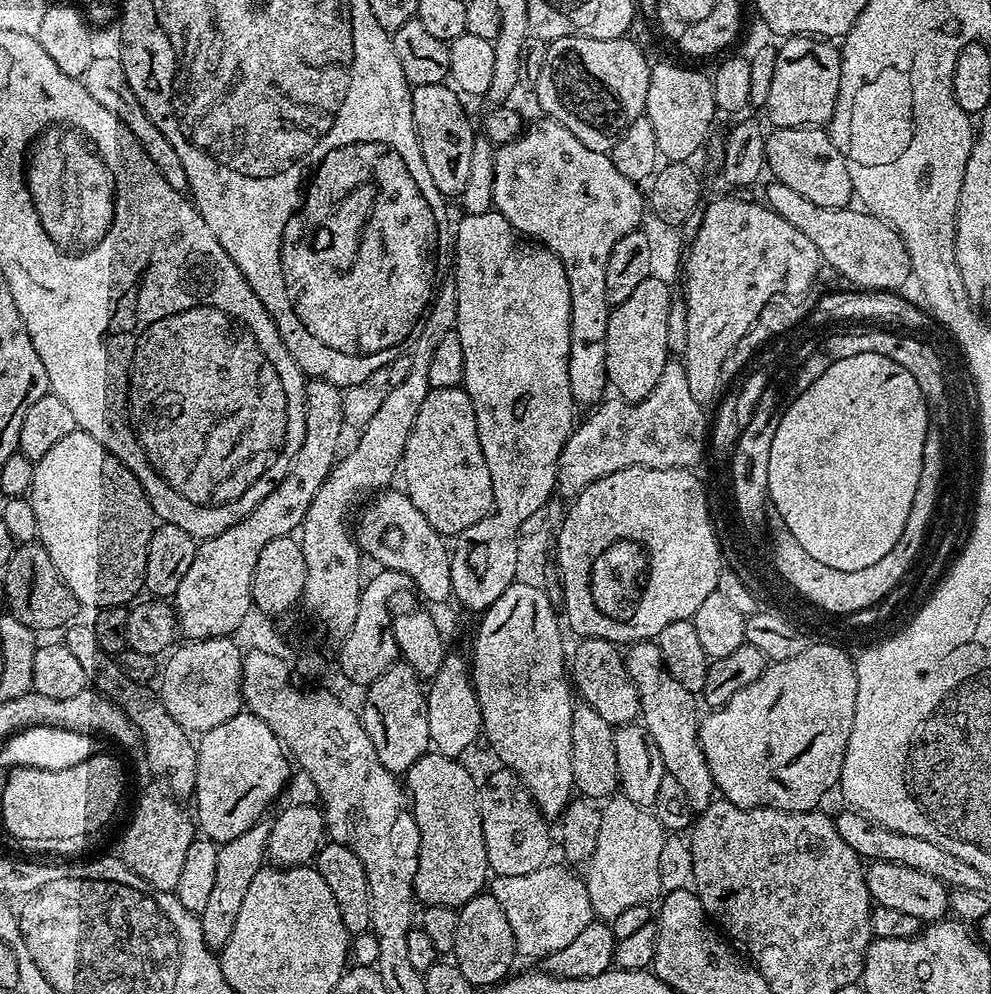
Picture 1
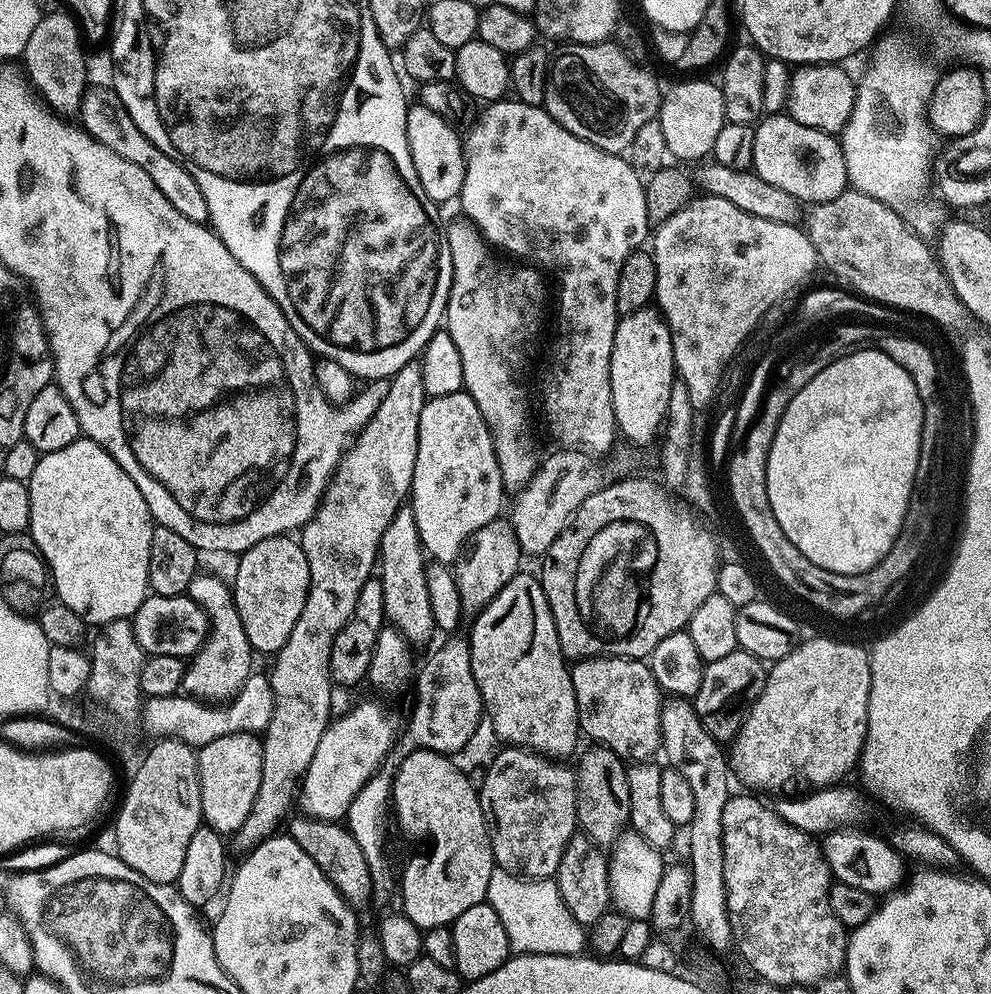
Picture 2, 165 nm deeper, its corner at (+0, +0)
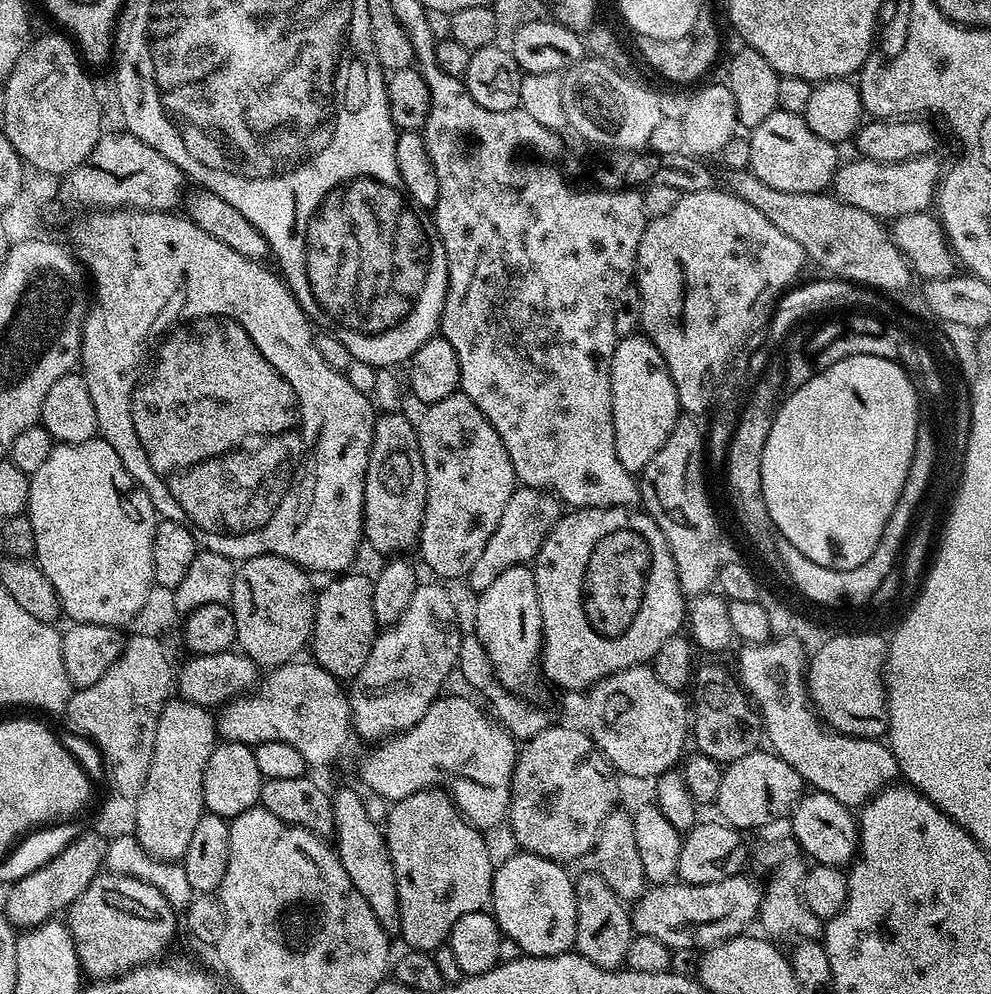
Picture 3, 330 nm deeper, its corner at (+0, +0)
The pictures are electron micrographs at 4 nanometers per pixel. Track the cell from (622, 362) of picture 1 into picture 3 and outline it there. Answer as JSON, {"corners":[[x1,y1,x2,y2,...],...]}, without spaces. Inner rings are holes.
{"corners":[[633,334,617,339,616,349,612,355,612,365,608,371,612,387,612,421,614,422,614,450,618,454,618,462,628,472,640,474,650,462,650,458,661,450,666,438,674,429,675,422,682,415,678,402,678,390,674,390,674,378,670,378,670,370,658,354,658,346,643,334]]}

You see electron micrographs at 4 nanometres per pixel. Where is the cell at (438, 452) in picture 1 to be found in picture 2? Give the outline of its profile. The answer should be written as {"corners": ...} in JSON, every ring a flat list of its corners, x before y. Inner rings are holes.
{"corners":[[461,390,425,399,422,418,418,422,418,458,414,462,410,493,410,507,414,520,418,522,420,545,425,553,437,564,455,565,472,535,501,515,504,495,506,489,502,470,498,468,496,447,478,406,474,406,474,398]]}

